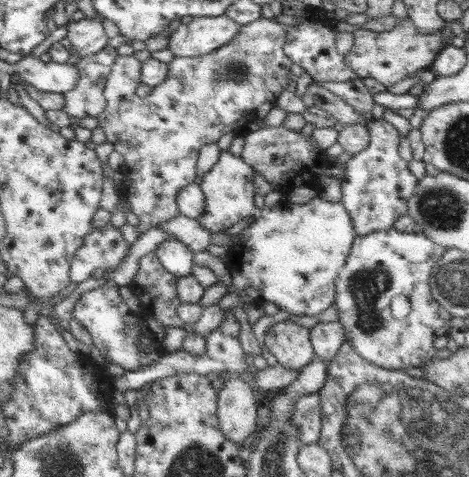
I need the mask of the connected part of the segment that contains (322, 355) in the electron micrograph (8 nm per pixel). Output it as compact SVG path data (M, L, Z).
M337 321L318 322L308 330L308 338L314 356L328 365L344 343L345 334Z

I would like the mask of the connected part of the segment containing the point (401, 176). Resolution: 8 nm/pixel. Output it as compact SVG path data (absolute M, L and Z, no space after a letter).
M378 117L365 124L365 128L369 135L367 146L348 159L339 178L340 203L347 211L353 233L357 236L393 228L395 219L405 216L406 201L411 198L418 181L397 153L400 138L397 130Z

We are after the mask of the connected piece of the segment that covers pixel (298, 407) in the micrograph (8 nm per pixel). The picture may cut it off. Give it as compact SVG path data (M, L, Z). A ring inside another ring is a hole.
M317 393L294 398L289 414L290 423L298 430L300 445L313 444L320 435L320 402Z

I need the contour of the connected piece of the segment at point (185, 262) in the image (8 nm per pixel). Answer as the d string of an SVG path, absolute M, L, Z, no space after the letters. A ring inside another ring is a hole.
M177 238L163 241L155 251L159 261L169 272L176 274L177 277L191 275L191 267L194 265L193 252L184 242Z

